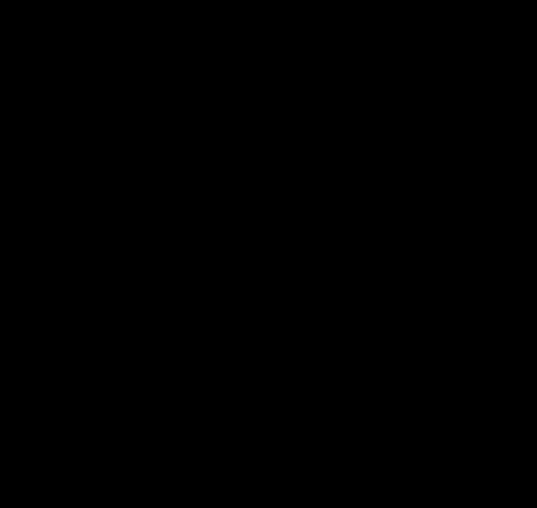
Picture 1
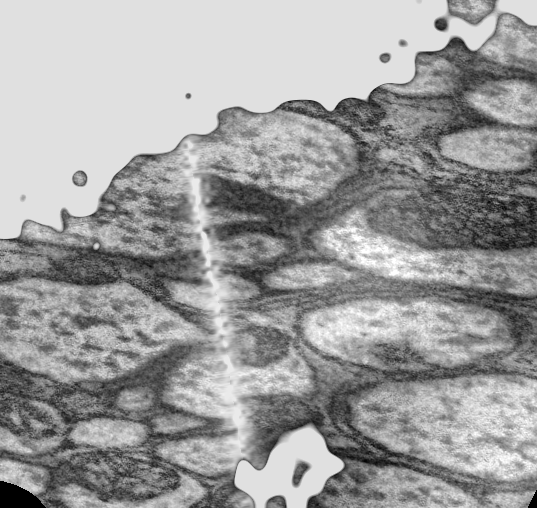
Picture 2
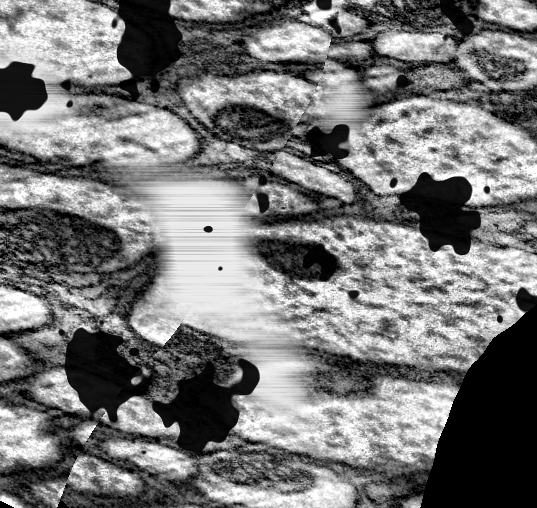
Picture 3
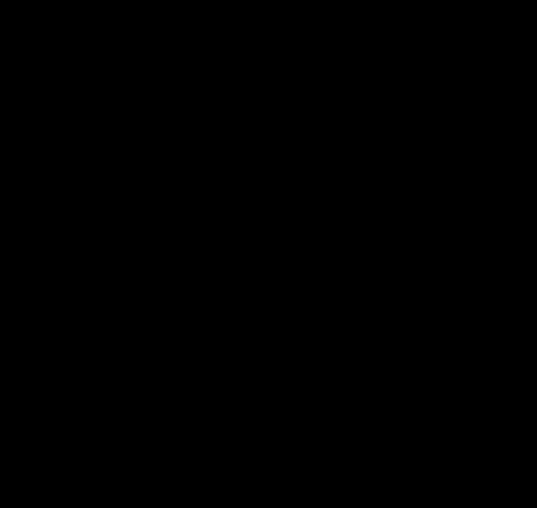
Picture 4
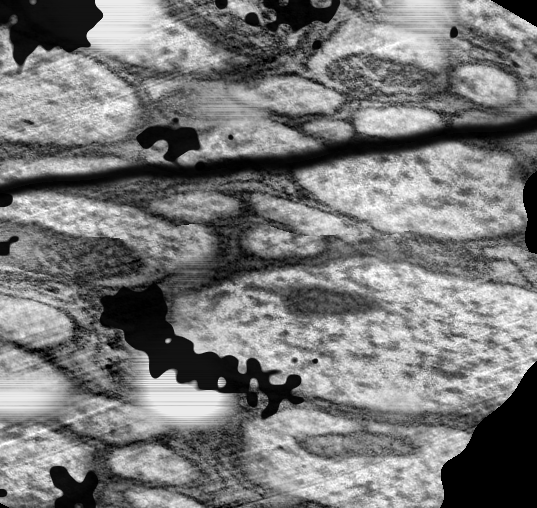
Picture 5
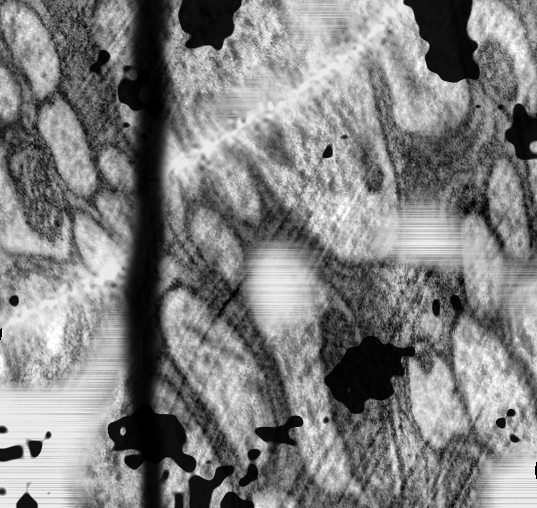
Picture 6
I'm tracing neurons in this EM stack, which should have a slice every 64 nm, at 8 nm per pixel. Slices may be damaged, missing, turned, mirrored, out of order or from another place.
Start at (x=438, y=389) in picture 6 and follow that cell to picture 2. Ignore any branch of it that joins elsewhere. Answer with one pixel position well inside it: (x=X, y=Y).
(x=488, y=147)

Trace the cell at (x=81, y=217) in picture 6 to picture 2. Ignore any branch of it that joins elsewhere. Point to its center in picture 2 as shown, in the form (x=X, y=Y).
(x=212, y=455)

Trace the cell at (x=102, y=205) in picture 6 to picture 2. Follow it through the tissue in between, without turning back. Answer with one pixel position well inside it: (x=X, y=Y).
(x=167, y=424)

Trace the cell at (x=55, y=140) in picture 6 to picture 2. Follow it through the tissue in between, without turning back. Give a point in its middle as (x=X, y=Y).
(x=108, y=432)

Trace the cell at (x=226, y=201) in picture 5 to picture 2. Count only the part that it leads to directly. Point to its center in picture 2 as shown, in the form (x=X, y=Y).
(x=302, y=275)

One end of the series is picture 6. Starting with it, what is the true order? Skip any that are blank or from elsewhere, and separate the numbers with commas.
6, 5, 3, 2

